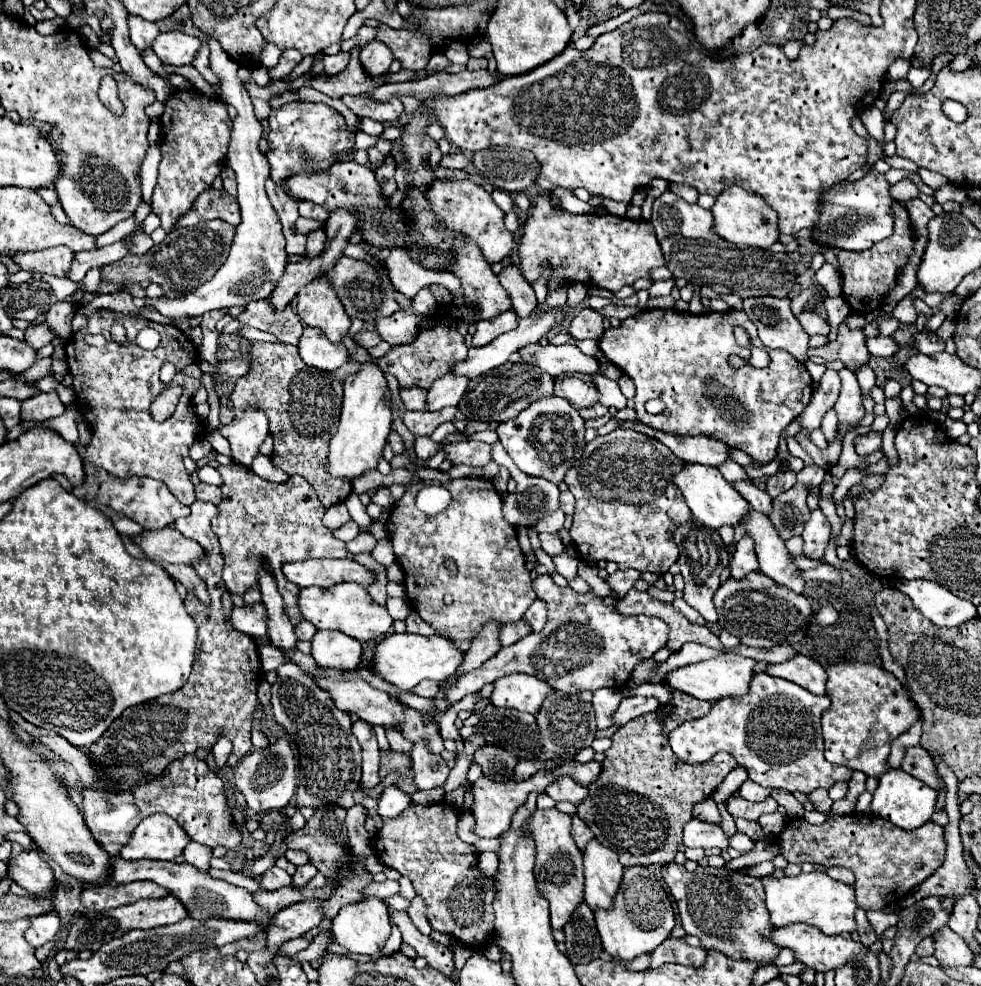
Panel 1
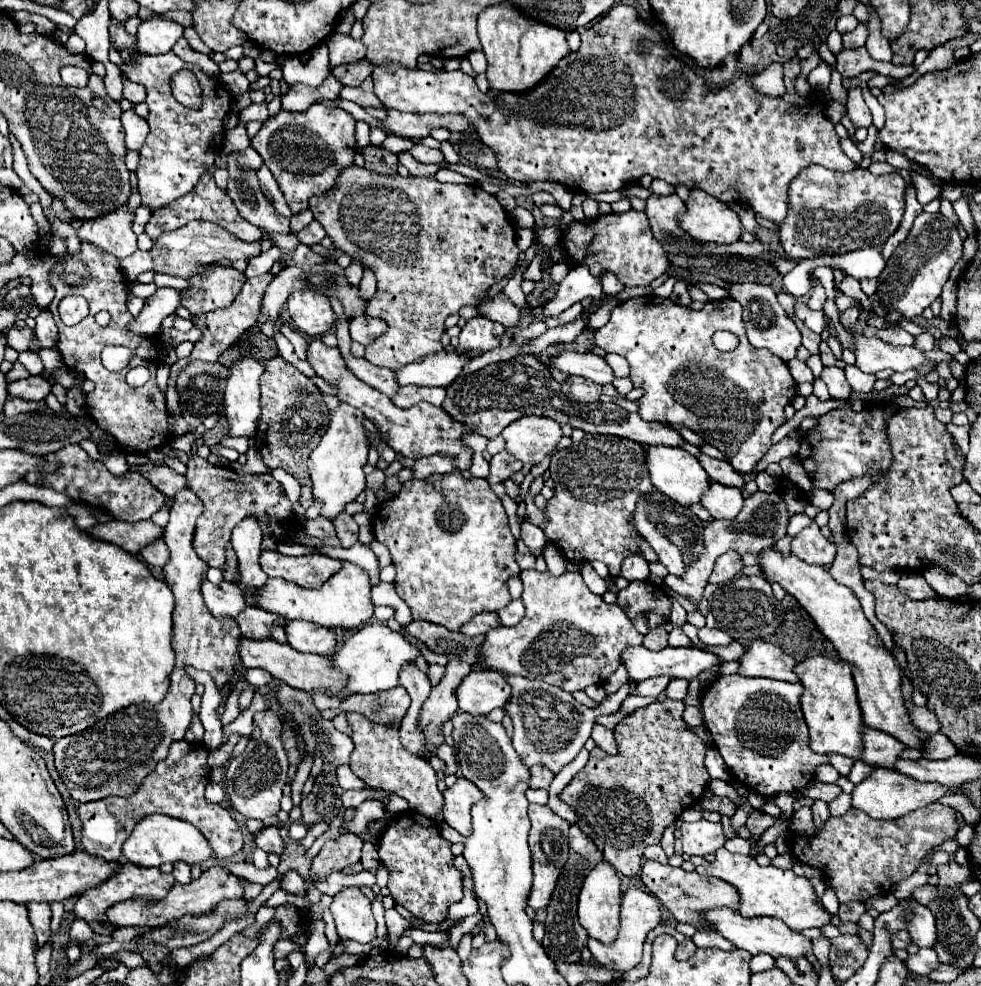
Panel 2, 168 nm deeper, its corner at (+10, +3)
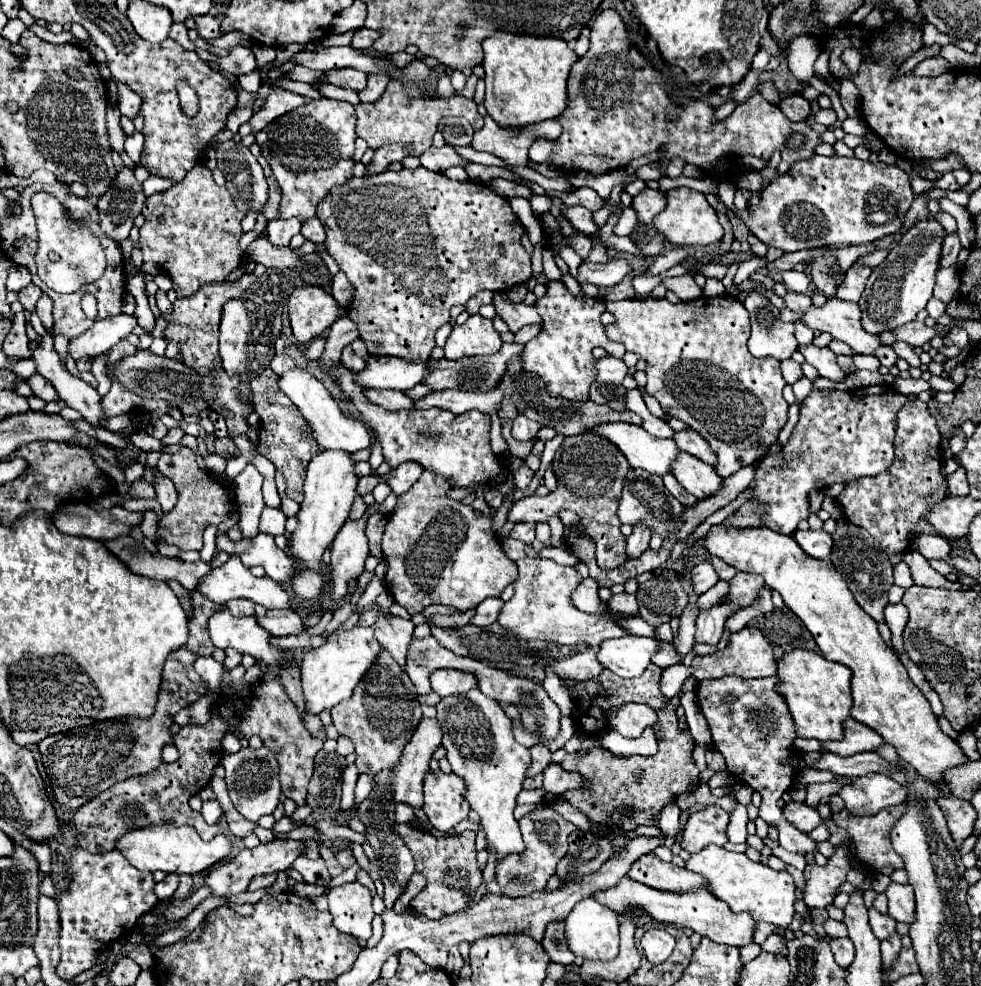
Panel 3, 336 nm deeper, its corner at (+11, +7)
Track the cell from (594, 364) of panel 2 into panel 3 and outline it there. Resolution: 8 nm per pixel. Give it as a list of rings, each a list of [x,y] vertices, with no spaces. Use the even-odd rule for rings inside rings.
[[[605,356],[595,360],[595,370],[597,370],[597,380],[605,382],[605,384],[615,384],[621,386],[625,376],[627,376],[627,366],[623,360],[613,358],[613,356]]]

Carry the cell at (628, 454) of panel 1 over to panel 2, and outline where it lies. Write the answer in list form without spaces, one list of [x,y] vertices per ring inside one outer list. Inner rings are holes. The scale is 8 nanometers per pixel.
[[[586,434],[578,444],[572,444],[566,450],[560,450],[552,456],[550,462],[550,478],[556,482],[554,496],[546,502],[546,522],[540,526],[546,534],[546,538],[560,548],[566,560],[578,562],[578,560],[600,560],[608,566],[610,576],[618,576],[618,568],[626,554],[640,552],[636,538],[638,532],[630,526],[628,518],[634,512],[636,500],[652,490],[650,476],[646,474],[646,458],[644,458],[644,446],[638,442],[630,442],[626,438],[618,436],[604,436],[604,434]]]

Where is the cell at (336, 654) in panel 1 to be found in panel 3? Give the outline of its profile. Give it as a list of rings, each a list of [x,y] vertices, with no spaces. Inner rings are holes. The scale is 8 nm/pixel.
[[[267,610],[267,614],[257,622],[277,638],[289,634],[301,634],[305,630],[303,618],[291,610]]]

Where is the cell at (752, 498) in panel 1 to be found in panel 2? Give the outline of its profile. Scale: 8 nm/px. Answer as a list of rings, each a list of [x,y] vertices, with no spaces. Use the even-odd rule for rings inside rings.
[[[700,454],[698,462],[710,474],[712,480],[716,480],[720,484],[726,484],[726,486],[740,486],[740,490],[742,490],[742,486],[744,486],[742,476],[726,460],[716,460],[716,458],[710,458],[706,454]]]

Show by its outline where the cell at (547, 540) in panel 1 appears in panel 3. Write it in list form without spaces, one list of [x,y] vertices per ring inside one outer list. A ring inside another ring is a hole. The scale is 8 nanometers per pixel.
[[[515,524],[515,528],[511,530],[511,538],[515,538],[515,540],[521,540],[521,542],[525,542],[525,544],[533,544],[533,540],[535,540],[535,524]]]

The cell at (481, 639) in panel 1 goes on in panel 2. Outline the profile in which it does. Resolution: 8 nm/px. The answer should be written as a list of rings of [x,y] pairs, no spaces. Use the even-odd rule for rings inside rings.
[[[452,660],[446,666],[446,676],[440,680],[438,686],[432,688],[430,696],[426,698],[422,712],[418,716],[418,728],[424,734],[424,752],[420,754],[424,760],[432,758],[436,754],[436,748],[444,744],[442,726],[444,722],[458,712],[458,702],[454,698],[454,686],[470,672],[470,666],[466,662]]]

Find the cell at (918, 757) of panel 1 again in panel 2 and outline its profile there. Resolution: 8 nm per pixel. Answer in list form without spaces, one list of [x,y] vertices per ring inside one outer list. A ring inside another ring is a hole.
[[[874,728],[862,730],[862,744],[864,744],[864,752],[860,760],[886,768],[892,768],[894,762],[900,758],[900,752],[904,750],[904,746],[896,738]]]

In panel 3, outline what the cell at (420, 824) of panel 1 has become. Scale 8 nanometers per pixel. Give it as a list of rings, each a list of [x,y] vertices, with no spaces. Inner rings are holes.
[[[397,824],[395,832],[405,842],[415,858],[415,872],[423,874],[427,884],[425,888],[409,902],[411,910],[423,914],[431,920],[443,918],[445,914],[453,914],[465,908],[475,890],[481,884],[481,872],[477,868],[477,852],[475,852],[475,832],[467,830],[467,836],[455,838],[435,838],[433,834],[415,828],[413,824]]]

